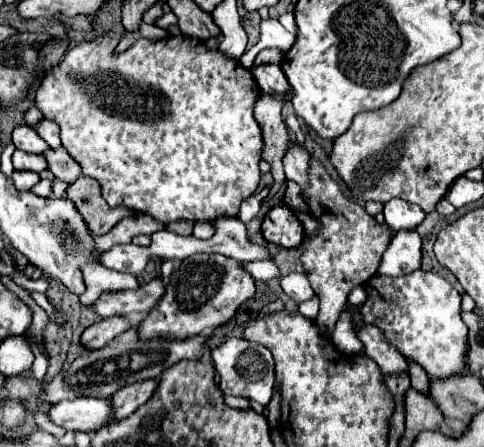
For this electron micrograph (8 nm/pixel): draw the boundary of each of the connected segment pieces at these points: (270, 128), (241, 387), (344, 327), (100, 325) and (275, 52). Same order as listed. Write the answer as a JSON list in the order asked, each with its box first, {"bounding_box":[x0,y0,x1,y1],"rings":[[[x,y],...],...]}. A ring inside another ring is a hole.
[{"bounding_box":[254,90,293,203],"rings":[[[293,90],[284,95],[282,100],[274,99],[268,93],[260,93],[260,97],[256,99],[256,105],[254,105],[254,119],[258,121],[258,125],[262,129],[262,141],[264,141],[262,159],[270,163],[270,173],[274,175],[274,185],[262,203],[273,198],[286,181],[284,169],[282,169],[282,157],[284,157],[286,149],[288,149],[290,135],[288,135],[288,127],[282,121],[280,109],[293,96]]]},{"bounding_box":[212,337,274,407],"rings":[[[232,337],[220,347],[212,349],[212,361],[222,377],[220,381],[222,393],[234,397],[248,397],[250,401],[256,401],[262,407],[270,403],[274,391],[274,363],[272,363],[272,353],[268,349],[260,347],[258,343],[248,343],[246,339]]]},{"bounding_box":[332,309,364,353],"rings":[[[344,309],[336,321],[336,327],[332,331],[332,343],[344,351],[344,353],[360,353],[364,351],[364,345],[362,341],[358,339],[356,335],[356,325],[354,325],[354,319],[352,319],[352,313],[348,309]]]},{"bounding_box":[80,317,130,349],"rings":[[[112,317],[112,319],[102,319],[94,325],[90,325],[82,337],[80,337],[80,345],[84,349],[102,349],[106,343],[110,343],[116,335],[124,333],[130,329],[130,321],[124,317]]]},{"bounding_box":[254,48,283,65],"rings":[[[266,48],[264,51],[260,51],[256,56],[254,65],[260,65],[262,63],[276,63],[279,64],[283,59],[280,49],[276,48]]]}]

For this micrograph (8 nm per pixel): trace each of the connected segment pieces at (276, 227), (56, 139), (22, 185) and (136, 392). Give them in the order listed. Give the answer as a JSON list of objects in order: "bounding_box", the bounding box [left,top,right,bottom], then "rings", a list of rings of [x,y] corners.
[{"bounding_box":[262,205,304,247],"rings":[[[278,205],[266,213],[262,221],[262,235],[266,241],[276,245],[298,247],[304,239],[304,227],[290,209]]]},{"bounding_box":[36,119,60,149],"rings":[[[42,119],[42,121],[38,121],[38,125],[36,125],[36,133],[38,133],[52,149],[60,147],[60,129],[56,127],[56,123],[52,123],[52,121],[48,121],[48,119]]]},{"bounding_box":[12,171,40,191],"rings":[[[14,171],[12,179],[14,179],[16,189],[20,189],[20,191],[30,191],[40,181],[40,177],[32,171]]]},{"bounding_box":[110,379,156,421],"rings":[[[146,379],[144,383],[132,383],[120,391],[116,391],[110,401],[112,401],[112,421],[120,421],[128,415],[132,415],[140,405],[144,405],[152,391],[156,389],[156,381]]]}]

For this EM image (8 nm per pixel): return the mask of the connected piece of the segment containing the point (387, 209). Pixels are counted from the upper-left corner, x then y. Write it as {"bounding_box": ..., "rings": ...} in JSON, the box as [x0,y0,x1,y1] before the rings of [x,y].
{"bounding_box":[384,199,426,231],"rings":[[[392,199],[384,205],[384,217],[386,217],[386,223],[394,231],[400,231],[400,229],[410,229],[410,227],[420,225],[426,213],[420,211],[418,205],[412,205],[402,199]]]}

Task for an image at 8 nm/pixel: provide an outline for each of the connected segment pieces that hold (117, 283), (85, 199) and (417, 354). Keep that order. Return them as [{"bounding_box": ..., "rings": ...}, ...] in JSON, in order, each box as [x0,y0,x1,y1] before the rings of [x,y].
[{"bounding_box":[80,263,136,303],"rings":[[[90,263],[82,267],[86,291],[80,295],[80,303],[94,303],[102,293],[118,292],[127,289],[136,289],[136,277],[128,273],[116,273],[104,269],[100,263]]]},{"bounding_box":[66,175,132,235],"rings":[[[80,175],[74,183],[68,185],[66,199],[76,205],[92,235],[104,235],[120,219],[132,215],[132,211],[126,207],[108,207],[108,203],[104,203],[100,195],[100,185],[88,175]]]},{"bounding_box":[360,269,468,379],"rings":[[[416,269],[402,277],[374,275],[365,284],[368,299],[360,305],[364,325],[378,327],[386,339],[410,361],[418,363],[432,379],[468,375],[468,327],[460,313],[460,293],[438,273]]]}]

